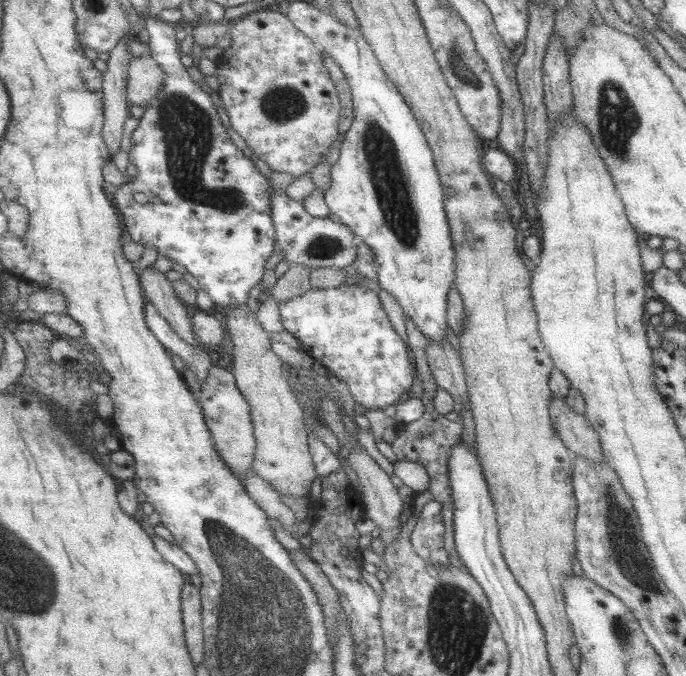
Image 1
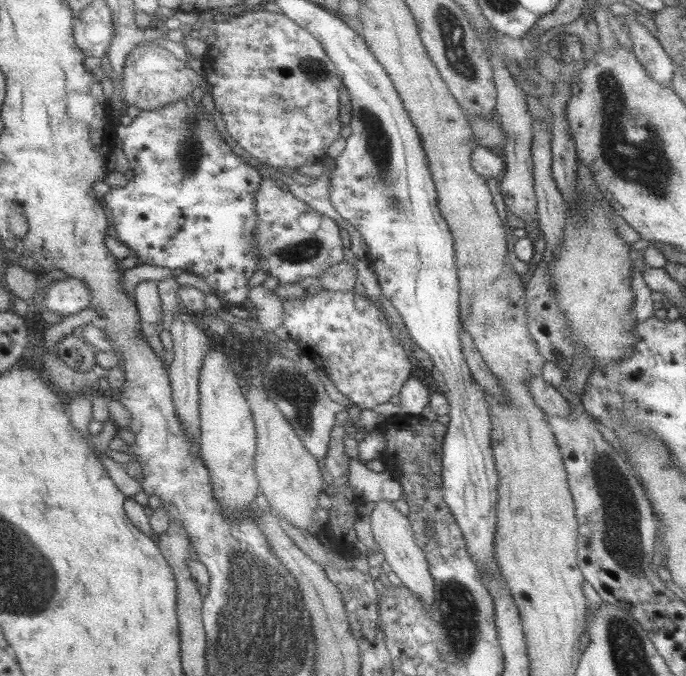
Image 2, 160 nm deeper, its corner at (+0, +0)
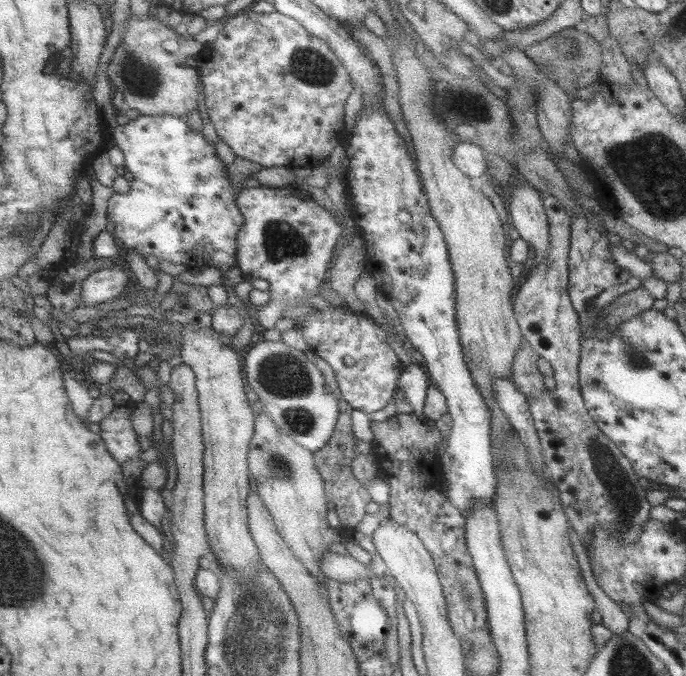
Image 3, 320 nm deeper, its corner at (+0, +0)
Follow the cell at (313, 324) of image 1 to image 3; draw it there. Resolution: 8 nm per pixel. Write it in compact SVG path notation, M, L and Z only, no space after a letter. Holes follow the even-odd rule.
M331 305L299 317L296 326L301 328L308 352L321 356L333 367L343 396L354 409L371 414L392 402L406 366L389 346L386 330L374 318L347 306ZM345 356L353 358L355 365L347 366Z

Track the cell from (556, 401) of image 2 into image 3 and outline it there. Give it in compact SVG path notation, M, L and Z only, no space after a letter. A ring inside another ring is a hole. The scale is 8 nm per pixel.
M525 338L524 345L516 356L512 378L516 382L517 388L527 396L540 395L545 390L544 374L538 367L540 357L540 354Z

